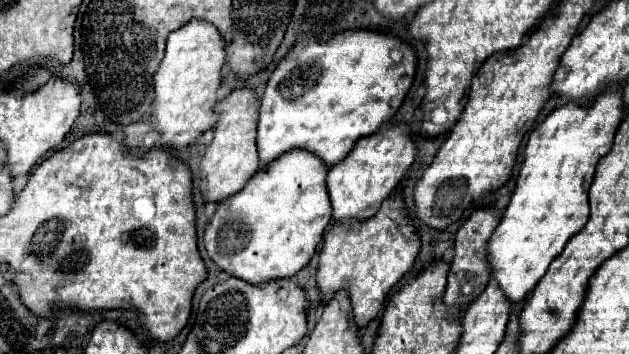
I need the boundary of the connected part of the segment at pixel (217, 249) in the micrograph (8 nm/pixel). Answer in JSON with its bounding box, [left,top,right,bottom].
[204,153,332,285]

